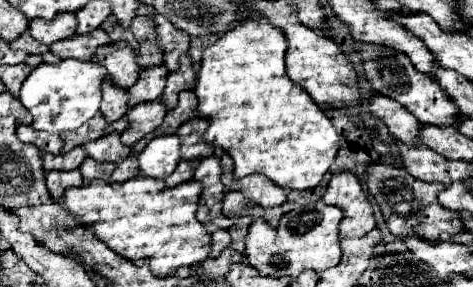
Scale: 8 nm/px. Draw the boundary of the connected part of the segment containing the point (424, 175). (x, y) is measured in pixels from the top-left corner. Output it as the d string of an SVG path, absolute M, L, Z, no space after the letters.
M403 142L397 144L403 168L425 182L441 182L449 184L449 174L445 172L445 158L437 156L437 152L423 146L407 146Z

